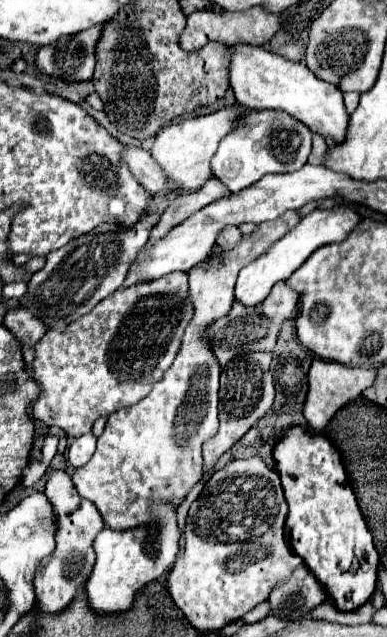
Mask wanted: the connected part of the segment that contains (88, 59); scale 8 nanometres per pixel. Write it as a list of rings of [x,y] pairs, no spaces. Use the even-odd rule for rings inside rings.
[[[103,26],[87,28],[75,36],[63,36],[57,42],[42,46],[37,51],[37,68],[47,76],[65,82],[83,82],[93,78],[95,44]]]

